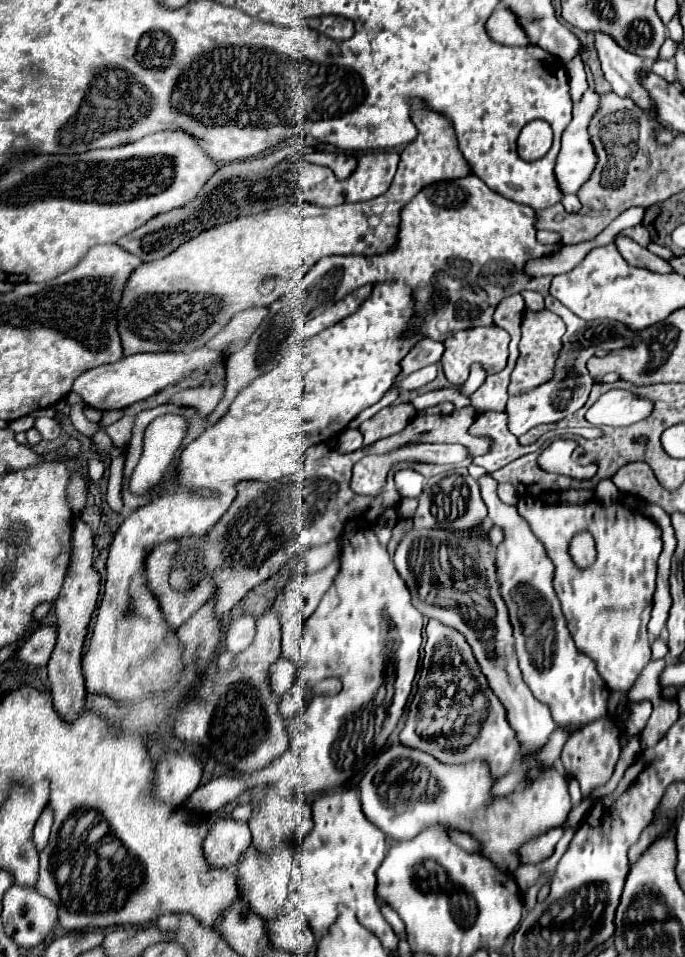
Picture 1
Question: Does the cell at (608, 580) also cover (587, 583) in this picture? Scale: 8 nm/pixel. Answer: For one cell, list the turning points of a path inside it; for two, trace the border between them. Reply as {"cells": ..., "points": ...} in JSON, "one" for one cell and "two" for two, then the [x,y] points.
{"cells":"one","points":[[598,581]]}

